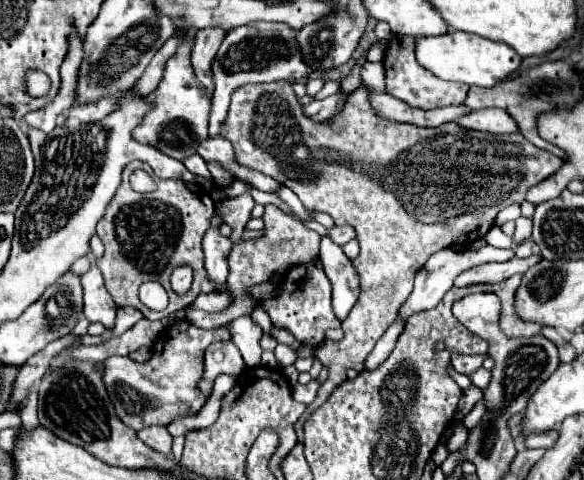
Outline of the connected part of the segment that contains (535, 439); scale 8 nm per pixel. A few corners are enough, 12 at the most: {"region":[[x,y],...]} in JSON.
{"region":[[555,432],[531,433],[523,442],[525,448],[551,448]]}

